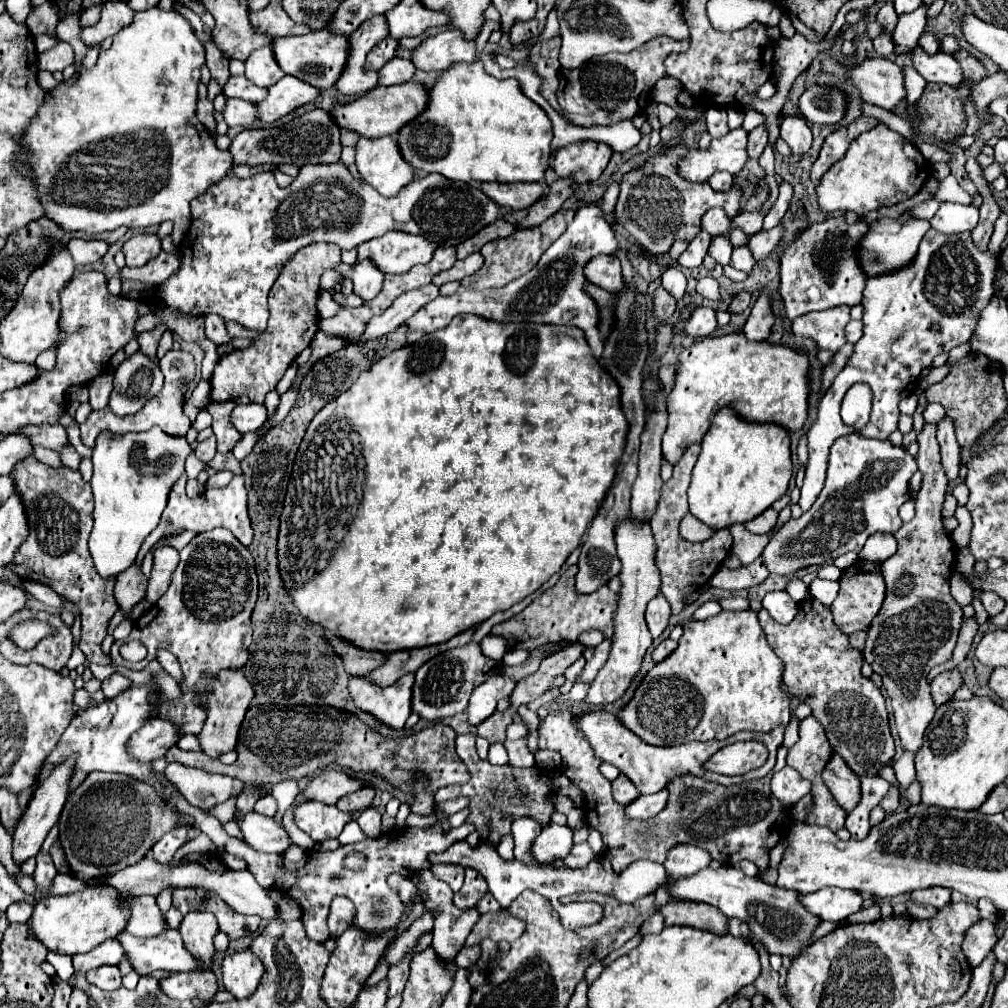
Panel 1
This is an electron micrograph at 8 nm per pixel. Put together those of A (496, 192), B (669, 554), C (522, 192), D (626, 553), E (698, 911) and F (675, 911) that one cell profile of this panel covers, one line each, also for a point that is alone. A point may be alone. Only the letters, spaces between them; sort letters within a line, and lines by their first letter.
A C
B
D
E F

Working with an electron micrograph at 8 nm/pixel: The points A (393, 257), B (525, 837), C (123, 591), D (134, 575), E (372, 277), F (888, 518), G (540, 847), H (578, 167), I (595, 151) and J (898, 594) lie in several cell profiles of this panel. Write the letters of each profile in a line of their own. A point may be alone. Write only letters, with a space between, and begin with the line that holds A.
A
B
C D
E
F
G
H I
J

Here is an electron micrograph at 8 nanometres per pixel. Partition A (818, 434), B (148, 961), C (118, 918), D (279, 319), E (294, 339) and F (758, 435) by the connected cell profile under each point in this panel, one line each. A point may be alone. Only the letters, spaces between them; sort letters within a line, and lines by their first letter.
A
B
C
D E
F

